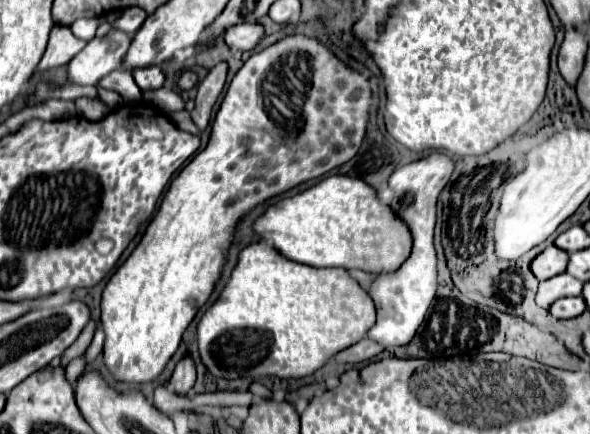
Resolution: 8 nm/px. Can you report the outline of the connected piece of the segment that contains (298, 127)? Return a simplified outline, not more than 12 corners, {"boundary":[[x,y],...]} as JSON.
{"boundary":[[287,36],[103,290],[103,364],[147,384],[237,220],[351,160],[369,82]]}

